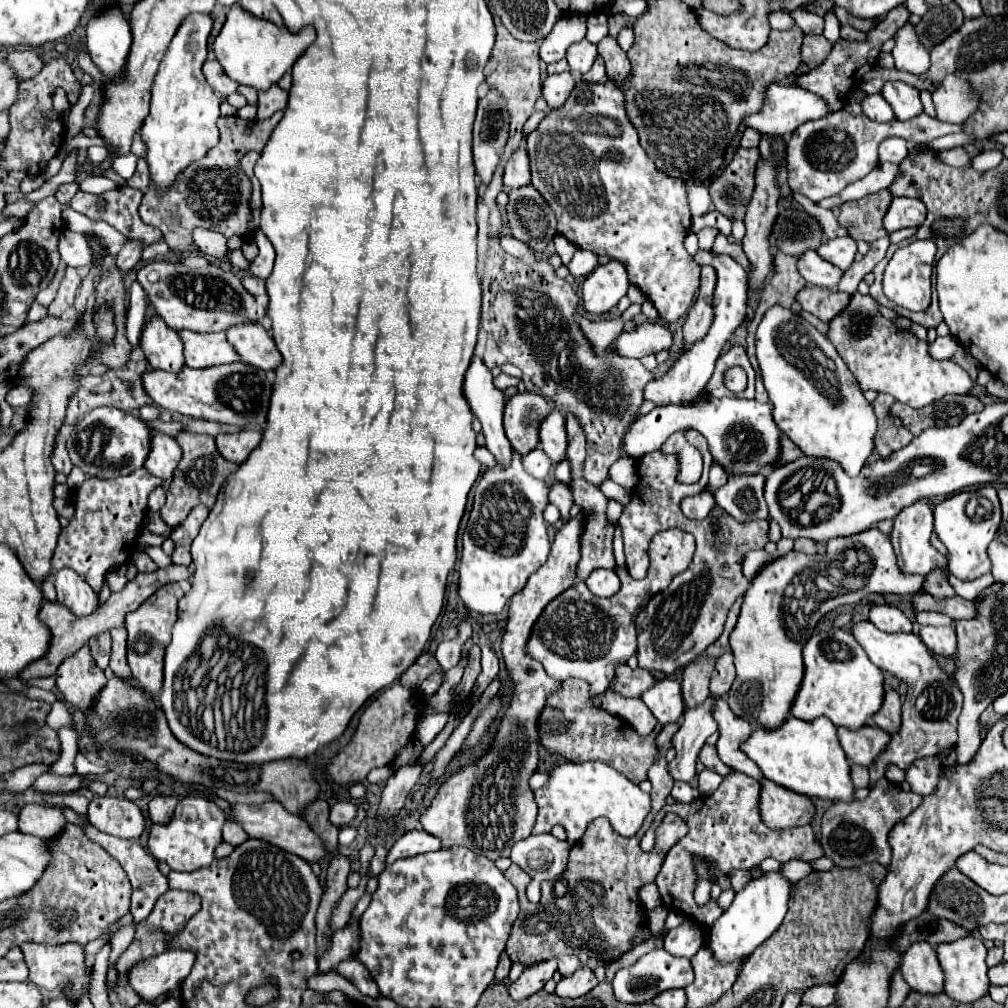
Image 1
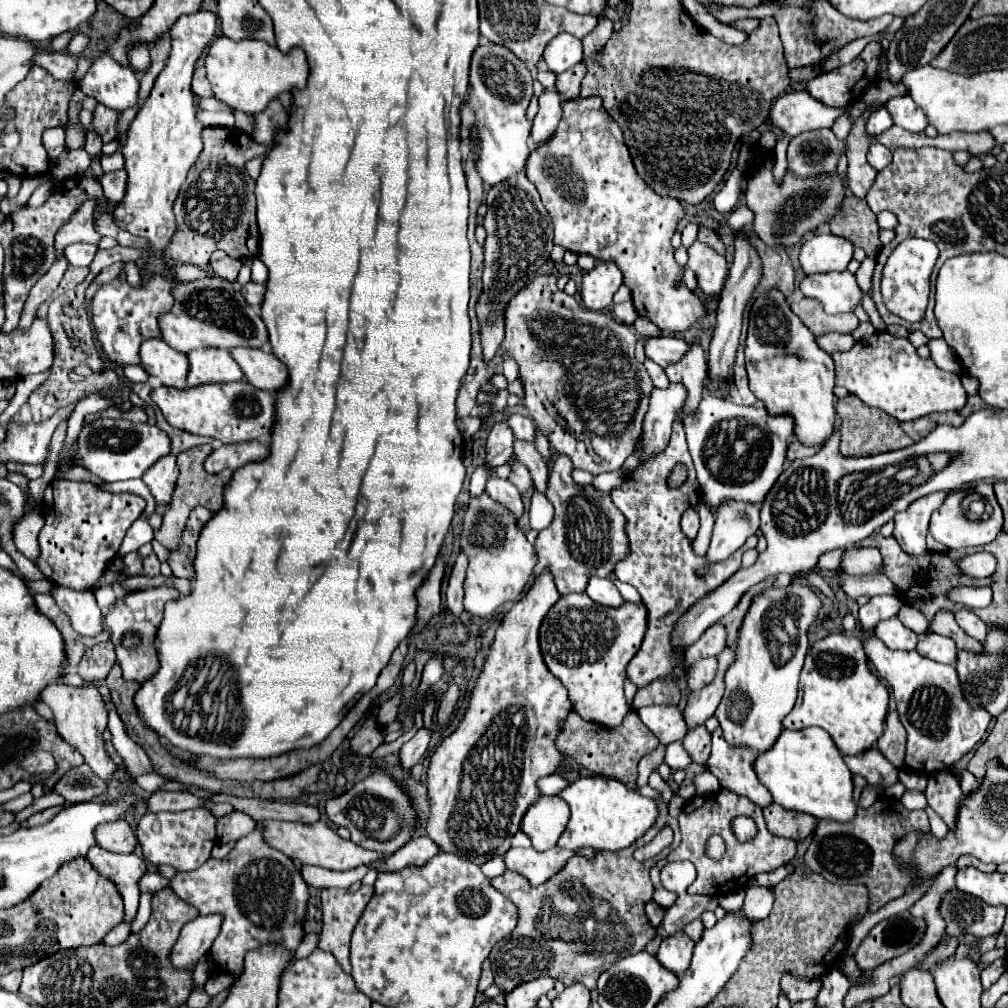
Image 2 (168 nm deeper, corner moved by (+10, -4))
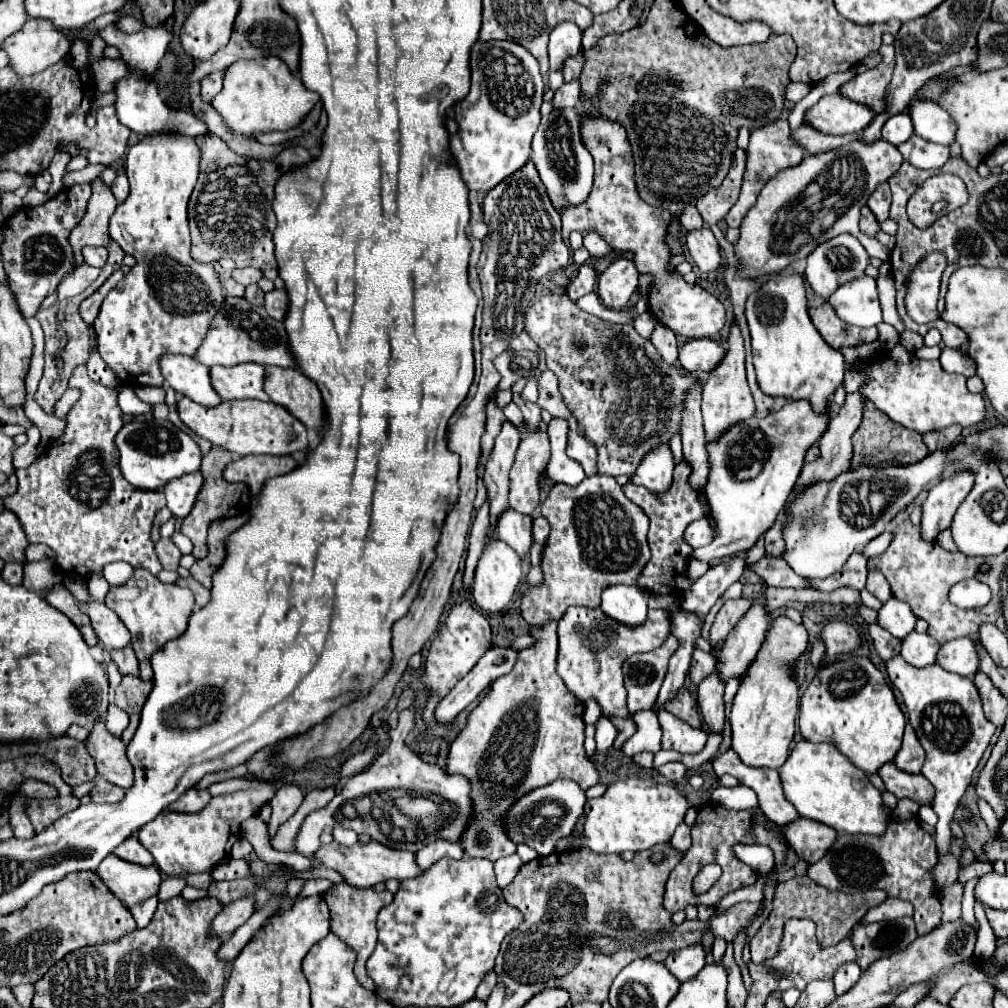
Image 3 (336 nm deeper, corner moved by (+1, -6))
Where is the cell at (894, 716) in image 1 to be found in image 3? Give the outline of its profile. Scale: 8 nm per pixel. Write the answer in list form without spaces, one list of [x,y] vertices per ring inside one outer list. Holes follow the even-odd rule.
[[[907,724],[905,726],[905,736],[903,736],[903,744],[897,752],[897,756],[893,758],[893,764],[909,774],[921,774],[921,766],[925,760],[925,752],[913,732],[913,726]]]

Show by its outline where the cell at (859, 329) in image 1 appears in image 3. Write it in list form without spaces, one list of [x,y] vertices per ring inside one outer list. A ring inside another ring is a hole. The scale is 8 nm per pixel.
[[[903,344],[881,350],[881,354],[869,362],[863,372],[867,374],[865,384],[859,388],[863,396],[871,400],[881,412],[885,412],[893,422],[899,422],[919,434],[943,430],[951,424],[961,424],[967,428],[985,418],[983,396],[971,394],[967,390],[965,376],[945,372],[939,360],[917,358]]]

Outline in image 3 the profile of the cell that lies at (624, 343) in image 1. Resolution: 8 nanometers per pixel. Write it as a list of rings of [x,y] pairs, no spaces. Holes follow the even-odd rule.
[[[709,338],[687,340],[679,350],[679,366],[687,372],[711,372],[723,358],[725,348]]]

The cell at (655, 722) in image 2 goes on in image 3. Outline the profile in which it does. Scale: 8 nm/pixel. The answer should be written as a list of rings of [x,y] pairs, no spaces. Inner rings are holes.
[[[667,710],[657,712],[657,716],[659,716],[661,730],[663,730],[663,750],[677,750],[681,754],[695,754],[705,746],[709,734],[703,732],[701,728],[689,726],[687,722],[675,718]]]

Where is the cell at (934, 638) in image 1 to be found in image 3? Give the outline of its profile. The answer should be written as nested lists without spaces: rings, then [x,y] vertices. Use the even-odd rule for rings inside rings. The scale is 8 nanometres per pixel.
[[[957,638],[941,644],[937,652],[937,664],[943,666],[947,672],[973,678],[979,670],[975,644],[969,638]]]

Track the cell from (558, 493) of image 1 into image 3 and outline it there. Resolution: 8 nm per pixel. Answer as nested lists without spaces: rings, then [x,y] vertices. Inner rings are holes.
[[[515,394],[515,396],[513,396],[513,402],[517,402],[517,406],[521,408],[521,412],[523,412],[523,416],[525,416],[527,432],[529,432],[529,434],[539,432],[539,424],[541,424],[541,408],[539,408],[537,404],[525,402],[519,394]]]

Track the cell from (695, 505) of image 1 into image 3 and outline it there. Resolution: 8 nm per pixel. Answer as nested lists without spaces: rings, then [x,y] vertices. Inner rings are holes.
[[[701,518],[701,520],[695,520],[693,524],[689,524],[687,530],[685,530],[685,540],[693,548],[701,548],[701,546],[711,544],[711,540],[713,540],[713,528],[709,528],[709,520]]]

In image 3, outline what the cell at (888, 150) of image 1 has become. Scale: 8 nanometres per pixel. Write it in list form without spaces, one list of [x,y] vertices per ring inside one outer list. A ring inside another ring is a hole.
[[[855,140],[847,146],[807,156],[801,164],[781,170],[759,192],[757,204],[741,222],[741,238],[735,244],[743,276],[759,278],[783,270],[799,258],[807,258],[821,242],[839,234],[857,236],[859,210],[879,182],[889,180],[901,166],[901,152],[879,140],[871,146]]]

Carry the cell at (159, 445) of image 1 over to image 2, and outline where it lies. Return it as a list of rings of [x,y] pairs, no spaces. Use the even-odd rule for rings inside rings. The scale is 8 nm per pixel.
[[[170,454],[168,458],[160,458],[160,462],[156,462],[156,466],[152,466],[152,470],[148,470],[142,480],[146,482],[158,504],[170,504],[178,480],[176,456]]]

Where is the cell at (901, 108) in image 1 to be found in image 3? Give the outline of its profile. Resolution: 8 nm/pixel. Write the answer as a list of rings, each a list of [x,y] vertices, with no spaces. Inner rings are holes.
[[[913,98],[907,106],[907,114],[913,120],[915,134],[937,144],[951,144],[955,140],[955,122],[953,118],[935,102]]]

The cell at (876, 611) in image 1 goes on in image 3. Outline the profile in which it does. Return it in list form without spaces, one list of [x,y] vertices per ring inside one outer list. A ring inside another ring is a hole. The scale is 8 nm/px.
[[[909,632],[901,640],[901,656],[913,666],[929,666],[935,662],[935,654],[939,650],[939,642],[933,640],[929,634]]]

